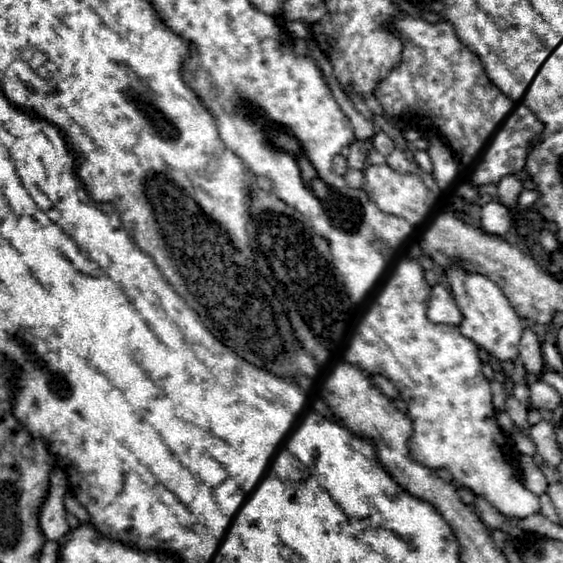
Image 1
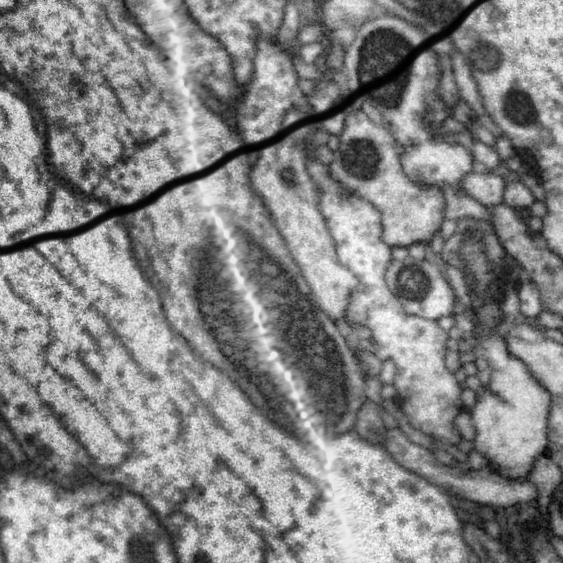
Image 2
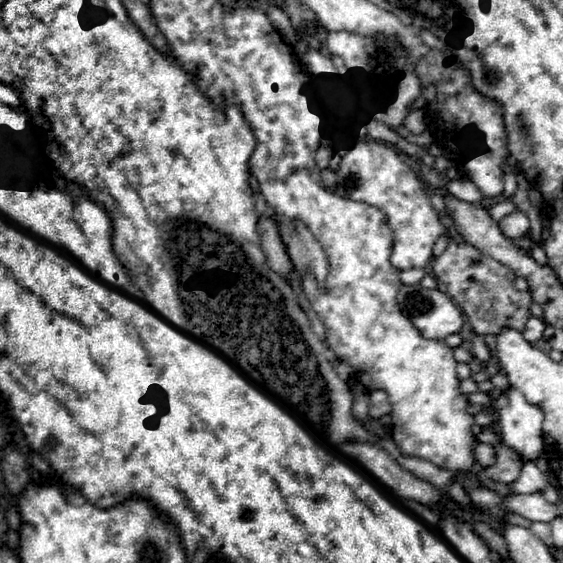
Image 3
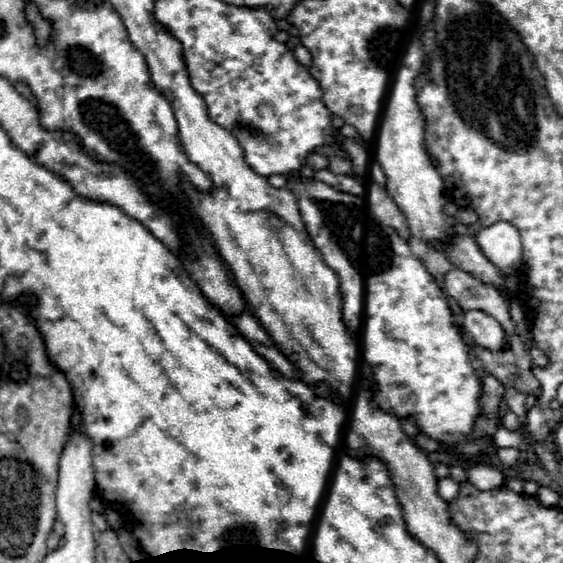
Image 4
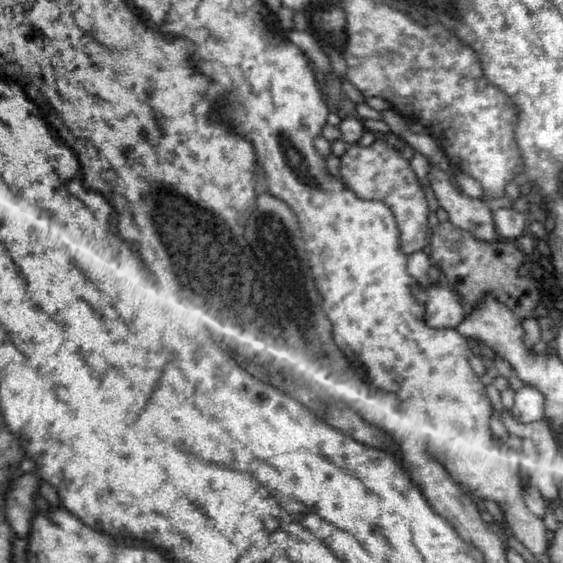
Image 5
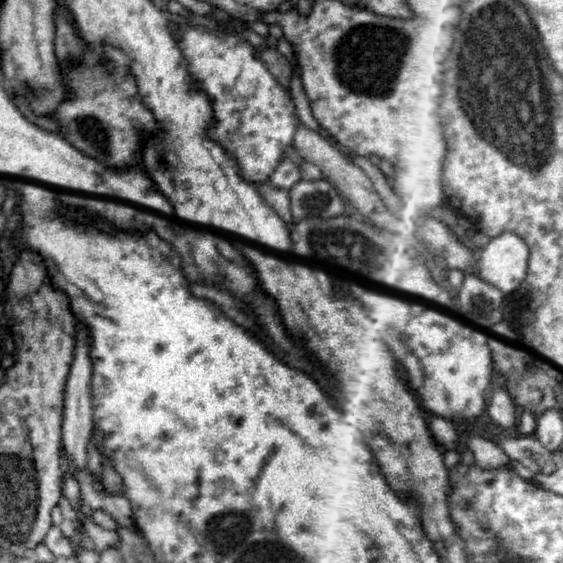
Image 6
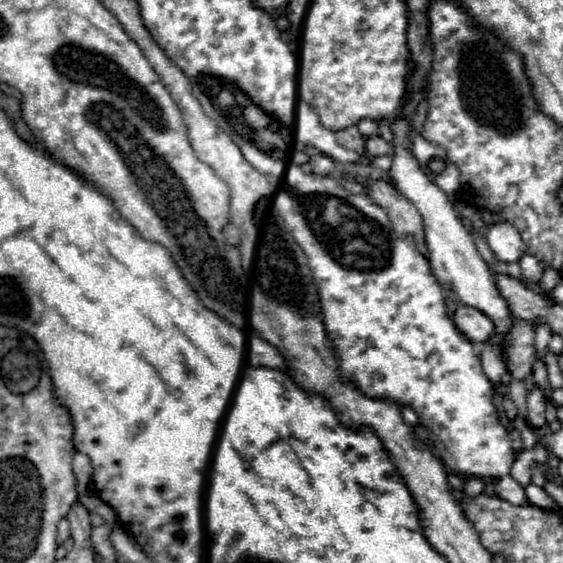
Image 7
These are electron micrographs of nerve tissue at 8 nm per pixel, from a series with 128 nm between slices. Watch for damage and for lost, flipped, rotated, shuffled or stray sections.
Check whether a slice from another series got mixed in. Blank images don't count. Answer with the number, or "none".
none

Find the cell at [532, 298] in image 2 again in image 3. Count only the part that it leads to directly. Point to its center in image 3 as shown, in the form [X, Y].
[533, 332]

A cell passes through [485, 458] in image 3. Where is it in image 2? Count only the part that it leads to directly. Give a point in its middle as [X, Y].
[463, 422]

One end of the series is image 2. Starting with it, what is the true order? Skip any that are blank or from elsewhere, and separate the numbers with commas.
2, 3, 5, 1, 7, 4, 6

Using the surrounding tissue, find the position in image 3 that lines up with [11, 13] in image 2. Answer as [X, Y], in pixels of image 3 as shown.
[0, 11]

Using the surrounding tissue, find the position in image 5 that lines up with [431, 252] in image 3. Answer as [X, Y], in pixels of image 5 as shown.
[430, 241]

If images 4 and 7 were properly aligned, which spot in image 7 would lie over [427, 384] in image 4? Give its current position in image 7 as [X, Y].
[433, 387]

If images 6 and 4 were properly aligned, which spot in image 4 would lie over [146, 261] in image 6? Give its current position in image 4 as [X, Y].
[149, 274]

